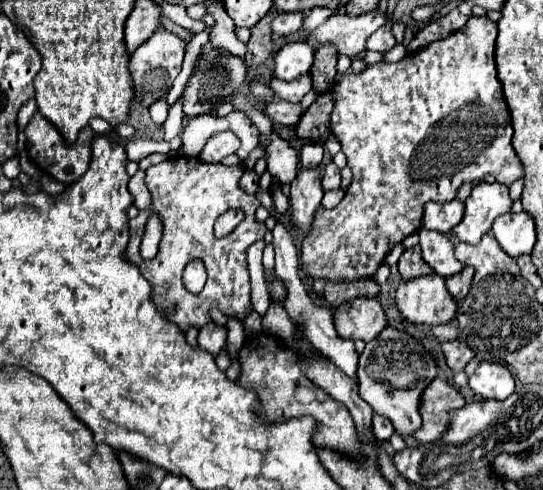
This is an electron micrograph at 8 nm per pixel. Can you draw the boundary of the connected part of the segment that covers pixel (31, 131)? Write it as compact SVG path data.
M35 113L33 119L26 125L24 133L28 142L27 153L43 173L55 177L61 183L73 183L75 179L79 179L87 171L89 159L91 159L91 141L93 141L93 129L91 127L85 127L79 133L79 139L71 147L65 147L59 131L41 113Z

